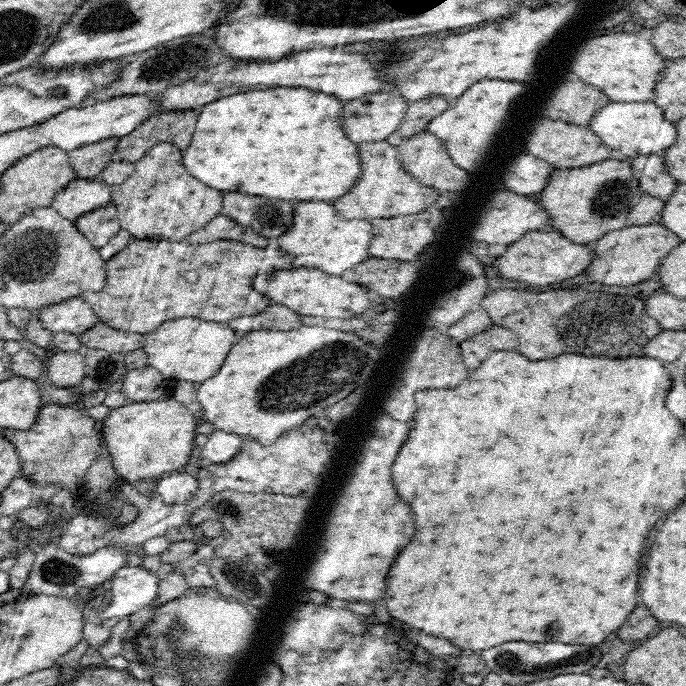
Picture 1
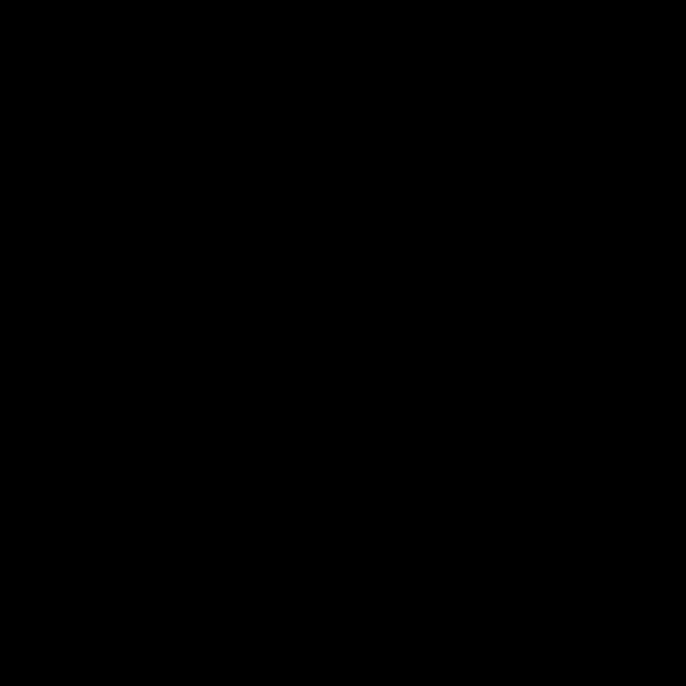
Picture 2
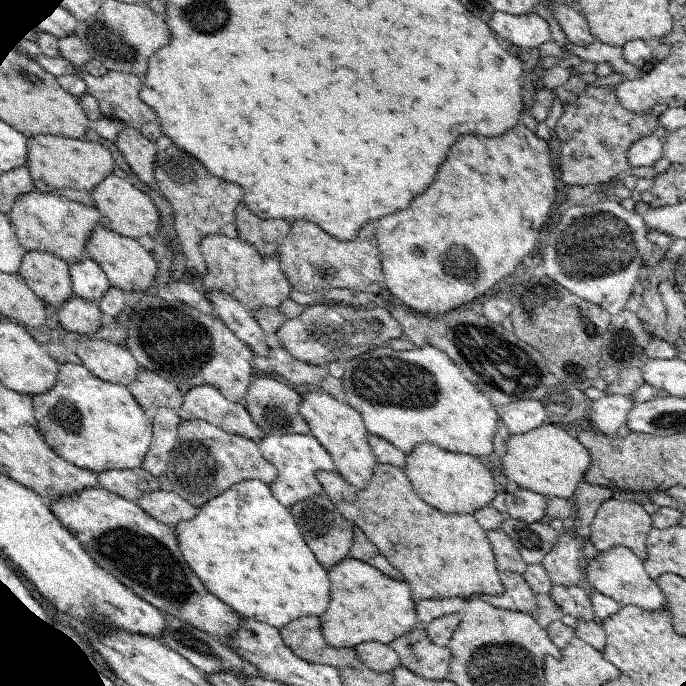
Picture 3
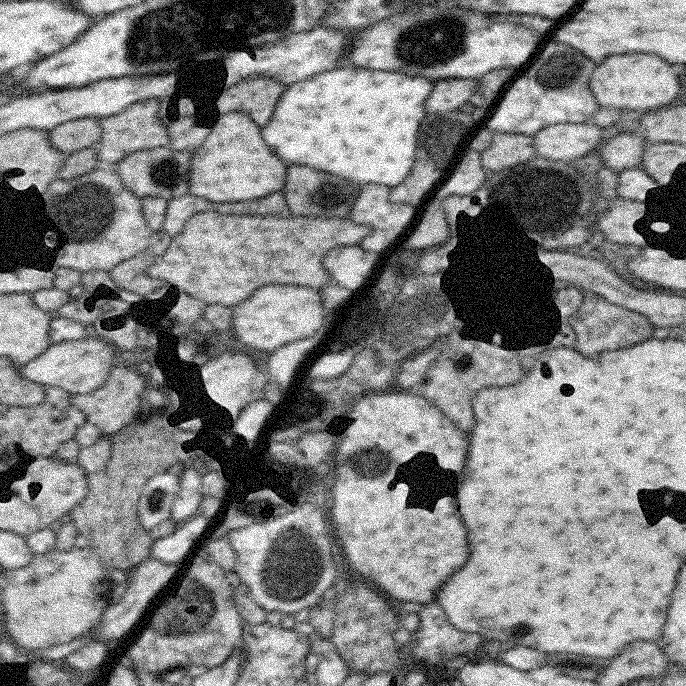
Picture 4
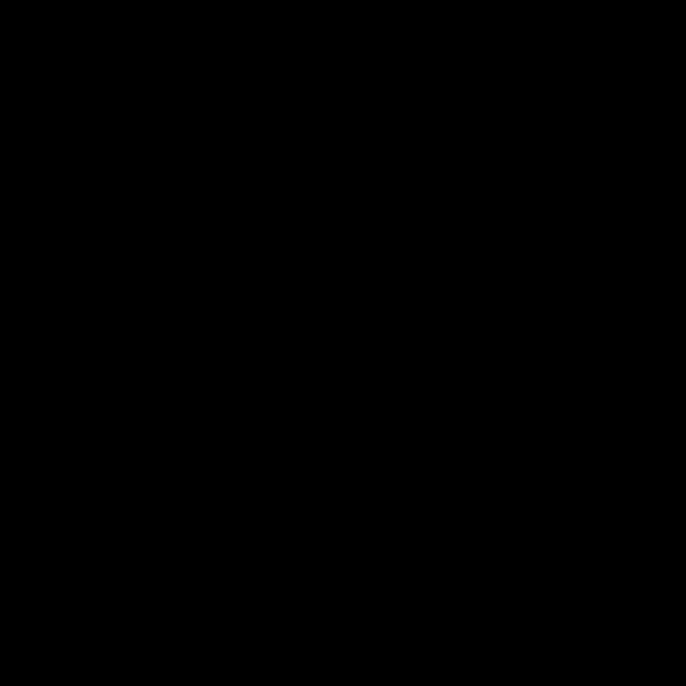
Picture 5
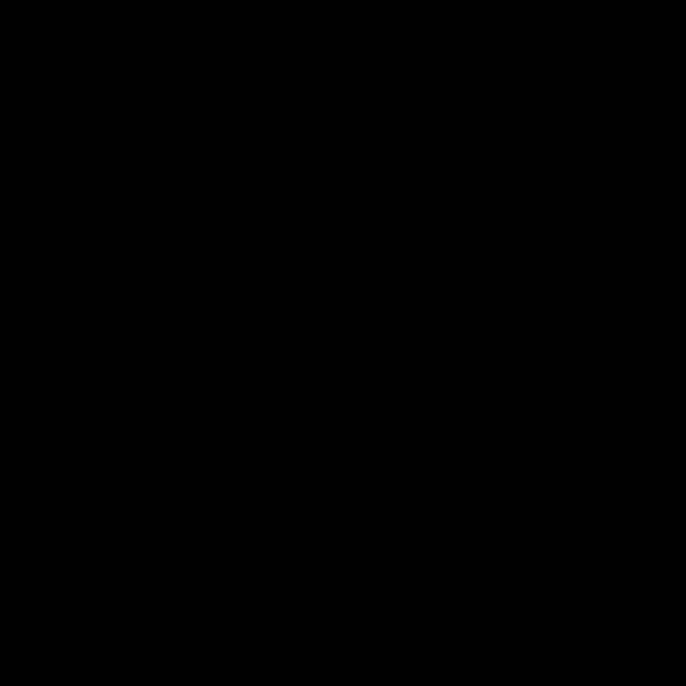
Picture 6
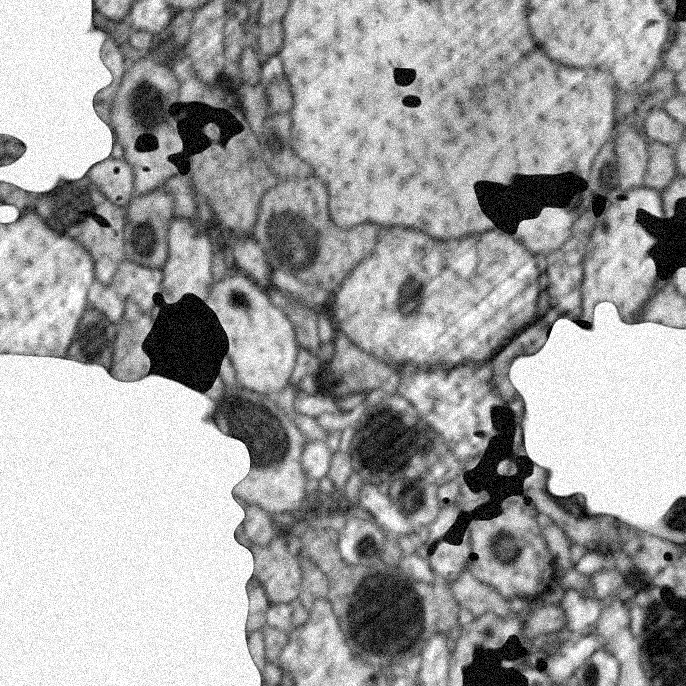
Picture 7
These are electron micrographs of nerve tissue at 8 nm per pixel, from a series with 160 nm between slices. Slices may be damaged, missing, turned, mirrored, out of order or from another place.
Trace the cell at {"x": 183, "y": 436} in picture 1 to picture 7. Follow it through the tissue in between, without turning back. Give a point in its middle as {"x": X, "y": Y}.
{"x": 256, "y": 454}

